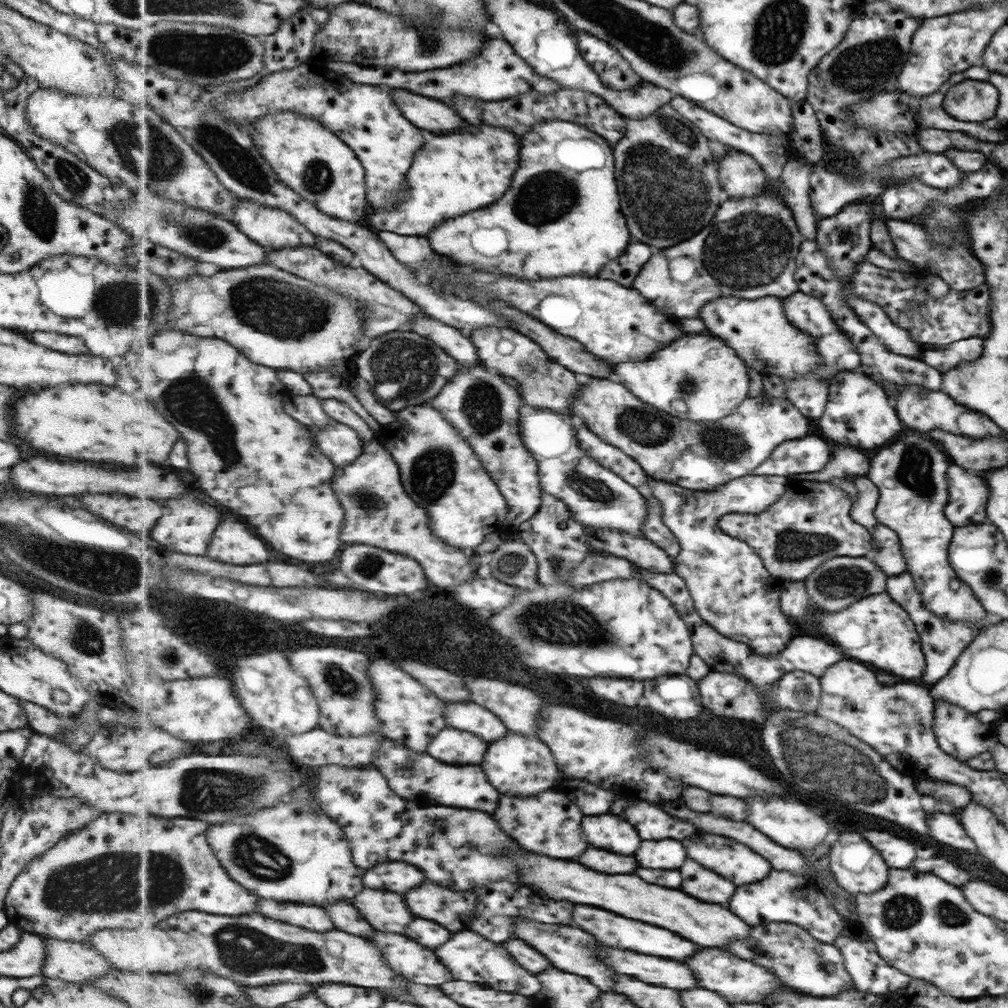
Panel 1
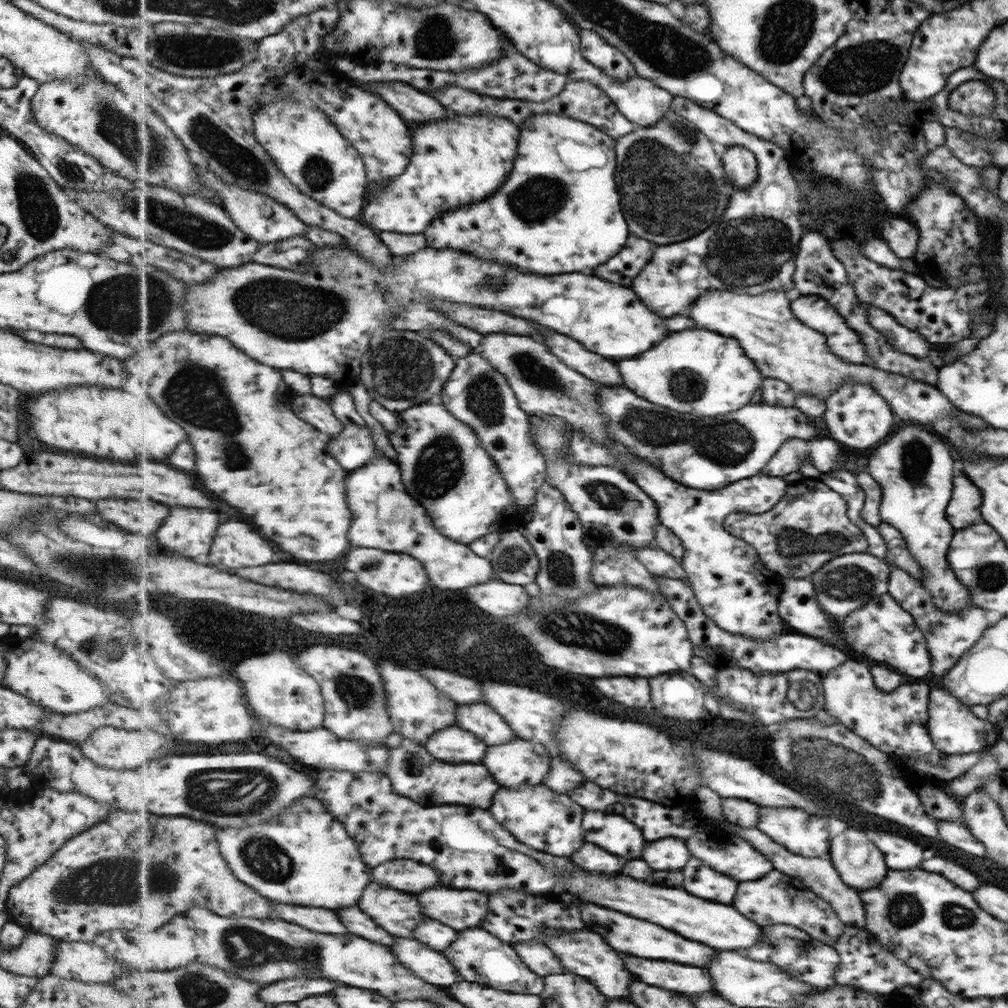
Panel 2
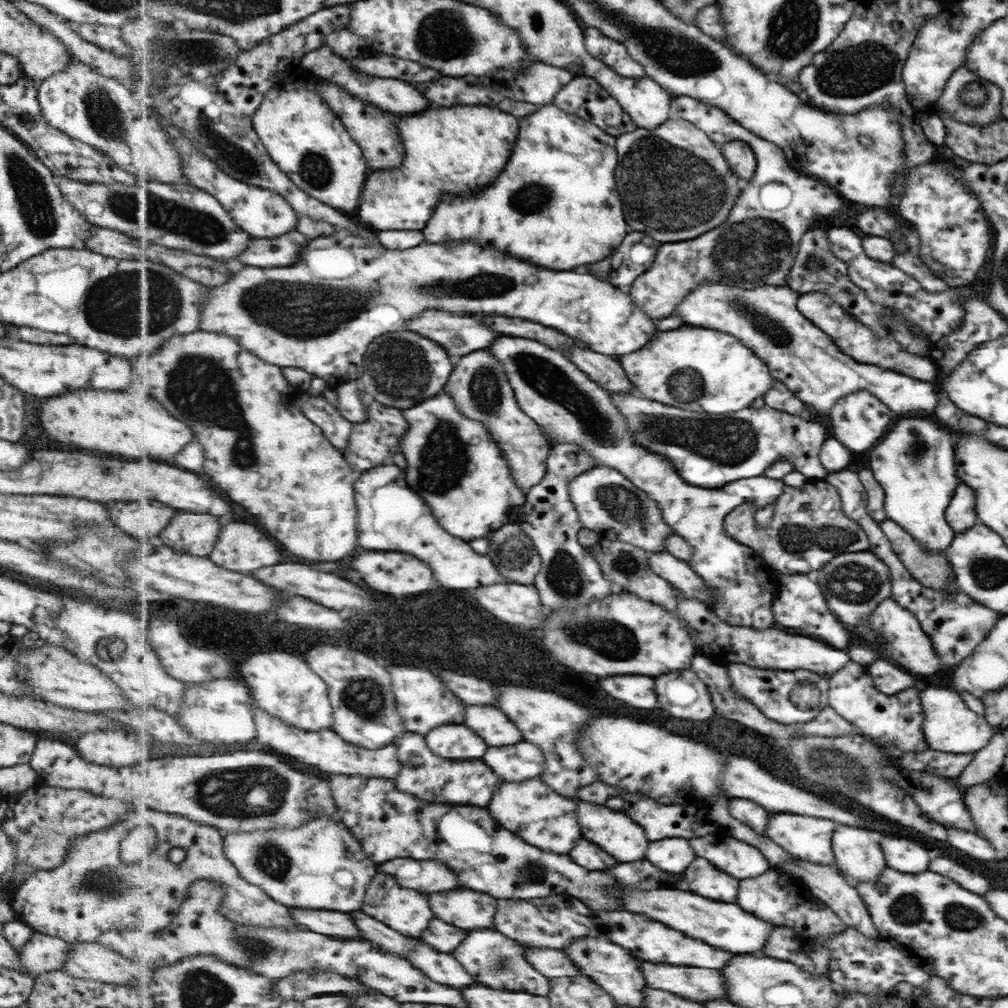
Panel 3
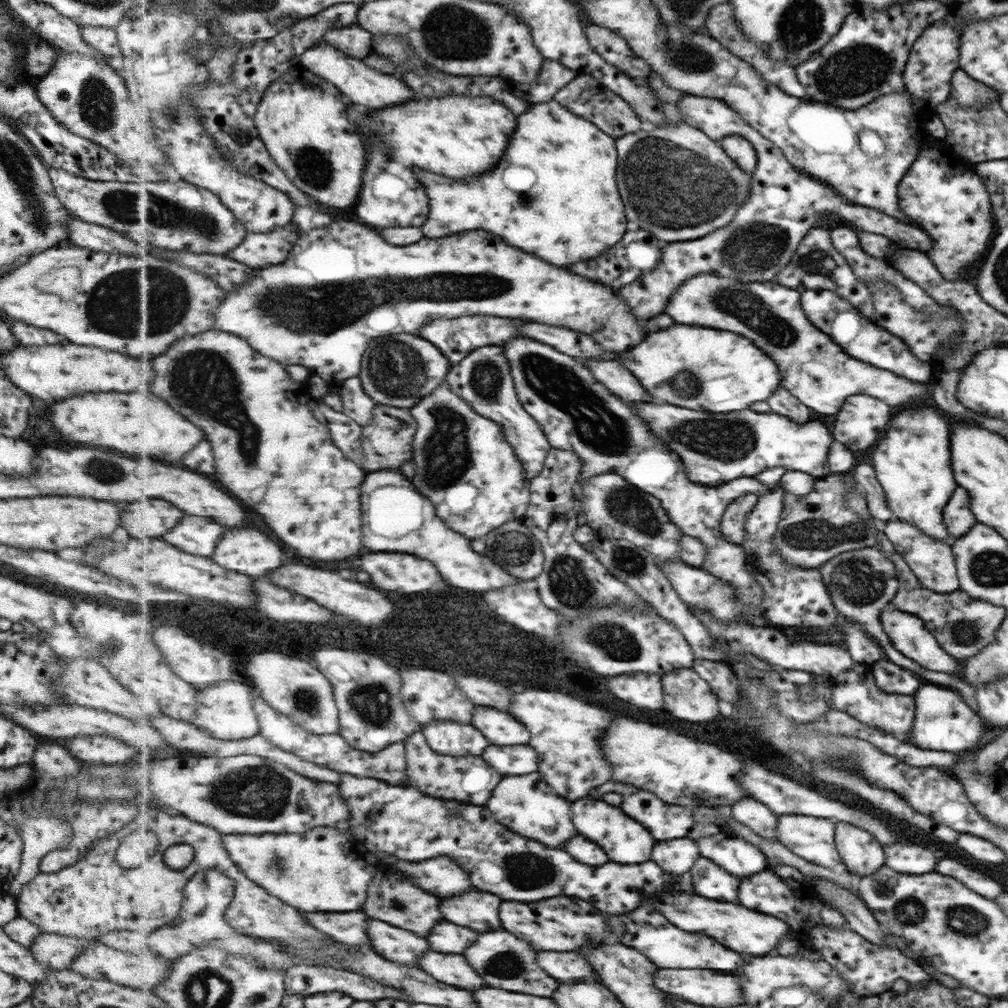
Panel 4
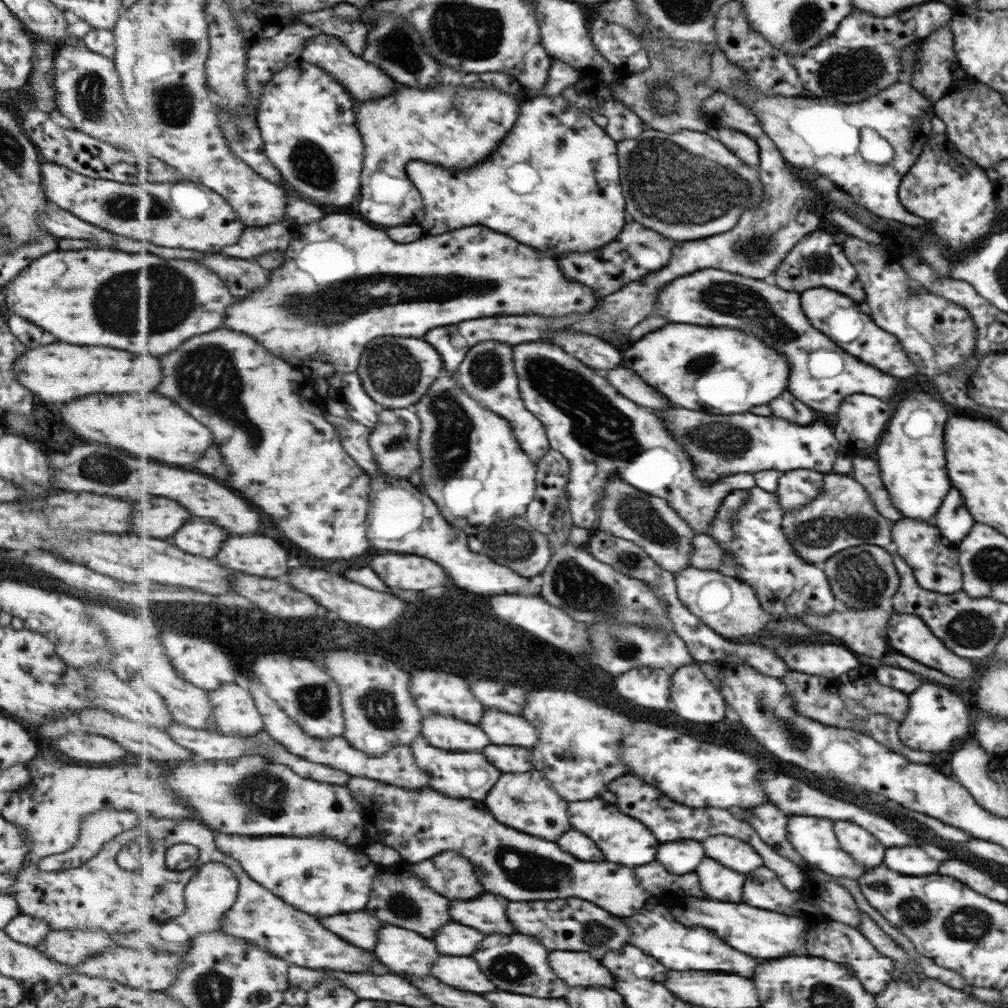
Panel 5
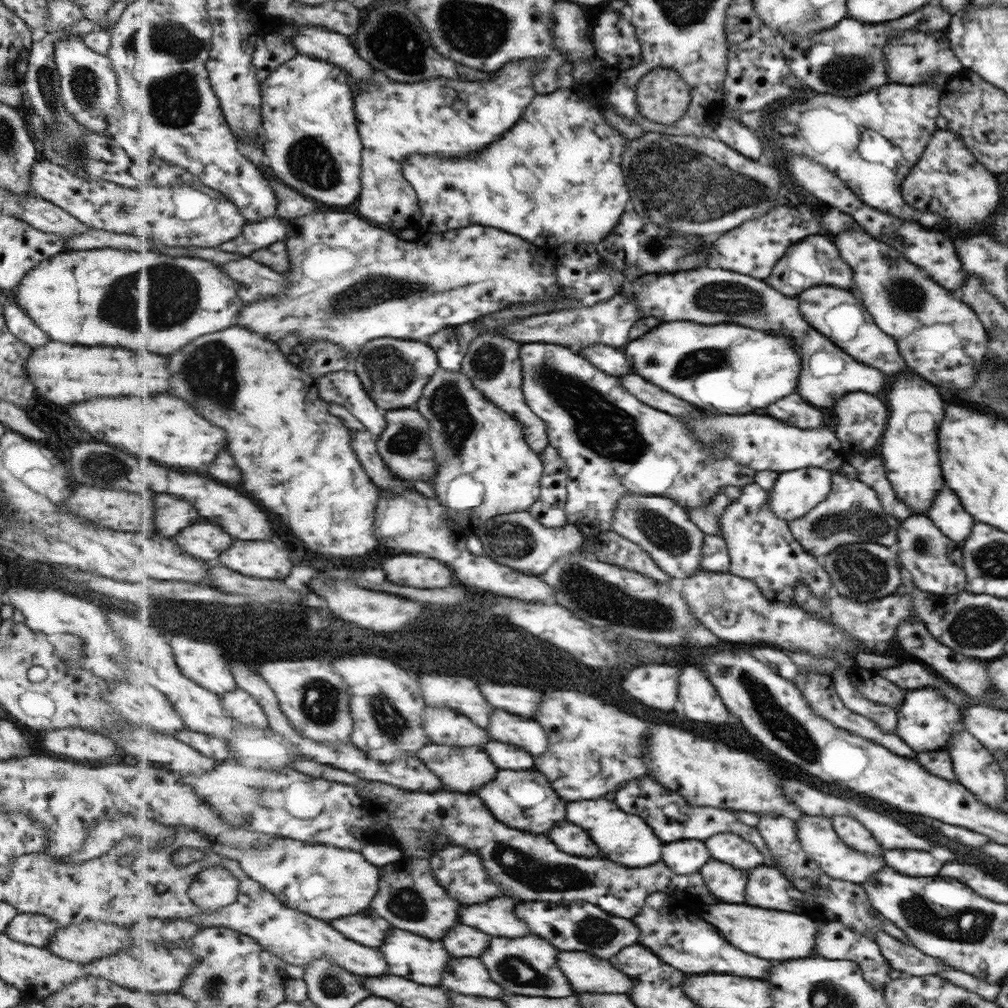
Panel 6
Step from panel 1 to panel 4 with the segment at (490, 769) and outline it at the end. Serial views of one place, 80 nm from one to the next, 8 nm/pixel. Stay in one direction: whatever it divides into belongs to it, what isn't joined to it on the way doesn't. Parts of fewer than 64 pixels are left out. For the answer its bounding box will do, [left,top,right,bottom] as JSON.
[482,744,544,776]

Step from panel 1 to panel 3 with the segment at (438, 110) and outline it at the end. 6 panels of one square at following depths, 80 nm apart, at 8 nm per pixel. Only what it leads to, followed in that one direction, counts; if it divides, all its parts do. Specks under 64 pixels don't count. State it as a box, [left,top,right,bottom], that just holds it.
[301,43,431,114]

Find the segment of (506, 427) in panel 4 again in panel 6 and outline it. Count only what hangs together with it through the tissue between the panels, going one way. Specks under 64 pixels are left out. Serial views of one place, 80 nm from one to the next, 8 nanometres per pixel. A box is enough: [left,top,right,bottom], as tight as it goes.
[462,334,550,455]

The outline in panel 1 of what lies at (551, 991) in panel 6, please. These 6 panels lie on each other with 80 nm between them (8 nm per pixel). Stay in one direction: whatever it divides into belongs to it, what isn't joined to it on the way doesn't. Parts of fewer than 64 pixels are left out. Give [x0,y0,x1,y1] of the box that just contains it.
[434,928,541,996]

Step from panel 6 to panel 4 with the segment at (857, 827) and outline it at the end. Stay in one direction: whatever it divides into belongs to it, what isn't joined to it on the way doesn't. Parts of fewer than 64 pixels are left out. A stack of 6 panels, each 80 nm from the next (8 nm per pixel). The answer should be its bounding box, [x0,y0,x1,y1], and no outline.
[834,822,884,879]

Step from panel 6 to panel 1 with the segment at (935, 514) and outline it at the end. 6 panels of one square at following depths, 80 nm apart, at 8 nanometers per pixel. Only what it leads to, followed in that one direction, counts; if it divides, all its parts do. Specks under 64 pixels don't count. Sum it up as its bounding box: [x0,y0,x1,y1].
[945,464,989,527]

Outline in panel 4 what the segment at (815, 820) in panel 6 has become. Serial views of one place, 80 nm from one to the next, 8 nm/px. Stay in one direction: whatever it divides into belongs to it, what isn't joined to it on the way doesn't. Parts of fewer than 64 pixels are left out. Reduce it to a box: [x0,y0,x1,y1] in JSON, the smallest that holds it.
[778,815,843,871]

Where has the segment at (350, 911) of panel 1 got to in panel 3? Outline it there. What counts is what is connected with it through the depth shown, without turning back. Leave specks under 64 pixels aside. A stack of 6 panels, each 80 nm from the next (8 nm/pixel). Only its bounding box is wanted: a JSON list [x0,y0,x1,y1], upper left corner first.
[350,910,421,958]

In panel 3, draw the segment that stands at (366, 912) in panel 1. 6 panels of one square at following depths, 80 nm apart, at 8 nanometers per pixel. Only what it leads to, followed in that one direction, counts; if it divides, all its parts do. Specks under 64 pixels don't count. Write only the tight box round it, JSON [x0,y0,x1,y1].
[363,872,437,938]

